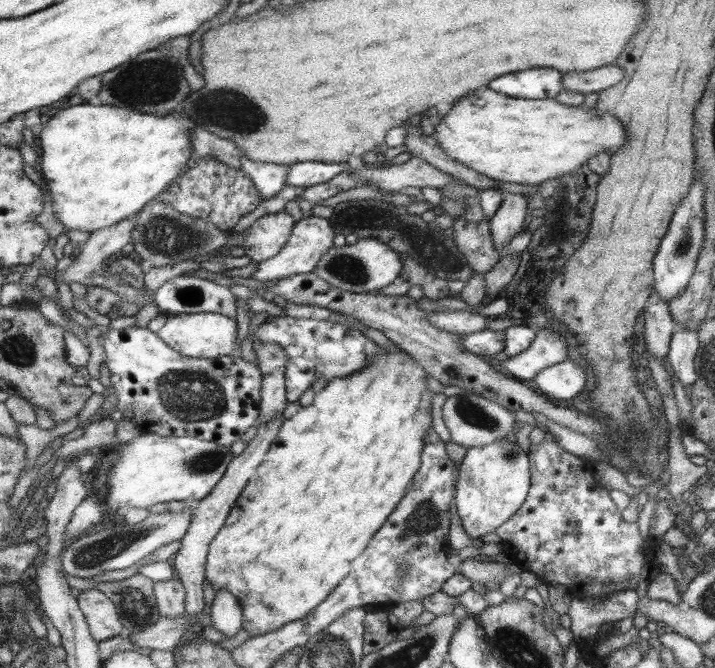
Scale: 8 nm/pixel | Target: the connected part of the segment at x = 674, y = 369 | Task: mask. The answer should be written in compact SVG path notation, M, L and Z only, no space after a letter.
M679 328L671 334L665 365L681 386L689 386L696 379L693 358L698 349L698 334L695 329Z

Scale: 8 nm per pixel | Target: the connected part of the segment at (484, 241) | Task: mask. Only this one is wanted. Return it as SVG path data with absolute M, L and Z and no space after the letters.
M458 217L450 227L453 242L473 273L485 274L499 262L501 256L493 247L491 227L487 221L470 224Z

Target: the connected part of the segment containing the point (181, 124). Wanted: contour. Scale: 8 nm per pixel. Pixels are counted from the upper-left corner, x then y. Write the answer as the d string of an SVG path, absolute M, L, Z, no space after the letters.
M96 100L72 105L58 111L37 137L38 170L43 178L43 190L52 197L52 204L61 225L71 230L95 232L109 228L141 212L184 172L192 155L188 132L197 127L177 112L165 116L100 104Z

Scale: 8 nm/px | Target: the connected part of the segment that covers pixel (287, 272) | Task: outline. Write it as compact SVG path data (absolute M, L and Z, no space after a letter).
M315 216L301 218L299 222L293 225L292 234L289 235L285 246L275 256L257 263L255 272L248 278L257 280L258 283L265 283L265 281L277 281L295 274L311 273L319 258L333 246L335 232L326 220Z

